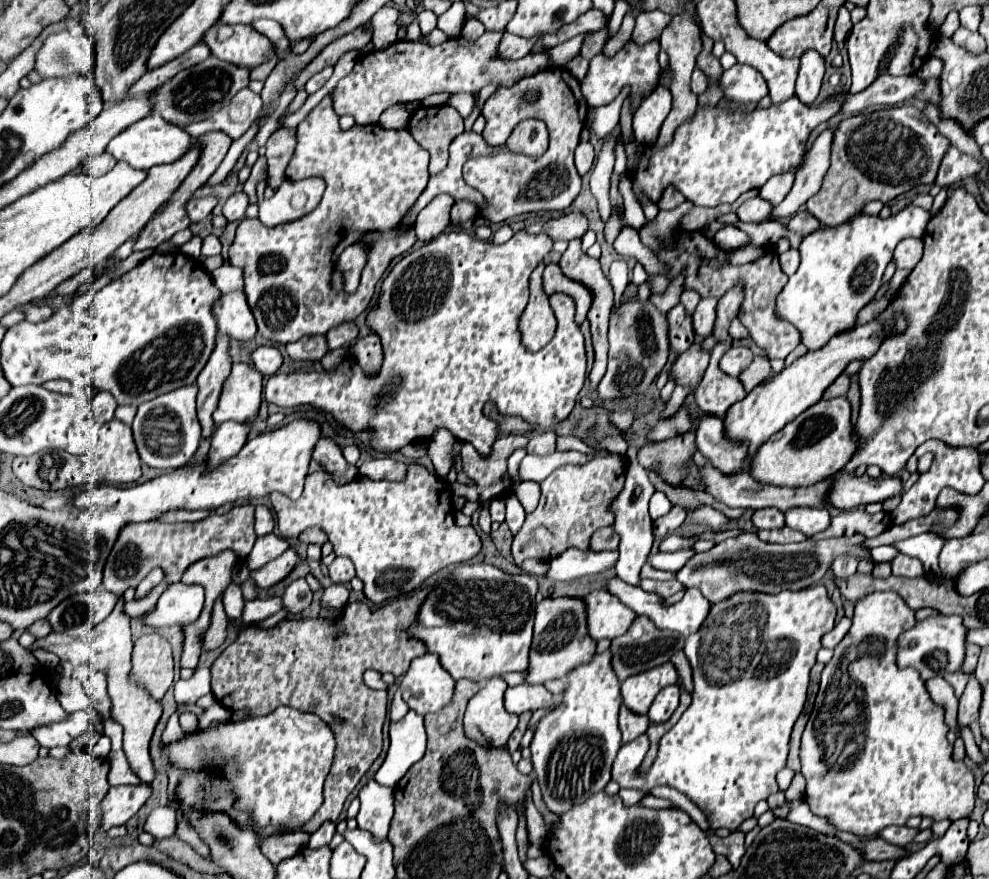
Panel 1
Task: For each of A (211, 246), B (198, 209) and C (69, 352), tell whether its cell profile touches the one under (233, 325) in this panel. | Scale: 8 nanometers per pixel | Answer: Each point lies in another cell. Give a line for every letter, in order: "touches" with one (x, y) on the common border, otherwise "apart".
A: apart
B: apart
C: touches (215, 313)

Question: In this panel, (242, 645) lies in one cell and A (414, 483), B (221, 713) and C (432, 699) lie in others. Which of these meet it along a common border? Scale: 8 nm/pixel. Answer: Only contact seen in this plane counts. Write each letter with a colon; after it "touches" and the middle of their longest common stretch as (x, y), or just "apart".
A: touches (391, 599)
B: touches (225, 706)
C: touches (412, 660)

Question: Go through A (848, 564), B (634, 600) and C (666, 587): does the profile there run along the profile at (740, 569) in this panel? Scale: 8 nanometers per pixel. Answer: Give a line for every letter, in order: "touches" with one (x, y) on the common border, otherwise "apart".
A: touches (843, 555)
B: touches (701, 593)
C: touches (680, 582)

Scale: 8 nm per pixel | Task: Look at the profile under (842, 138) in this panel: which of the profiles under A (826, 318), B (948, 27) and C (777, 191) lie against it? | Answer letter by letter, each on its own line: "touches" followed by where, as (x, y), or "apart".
A: touches (842, 221)
B: apart
C: apart

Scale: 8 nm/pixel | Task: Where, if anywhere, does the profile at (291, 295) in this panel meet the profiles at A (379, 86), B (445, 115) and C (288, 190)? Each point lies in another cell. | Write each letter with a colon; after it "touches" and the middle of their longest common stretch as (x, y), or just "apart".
A: touches (333, 105)
B: touches (422, 147)
C: touches (308, 212)

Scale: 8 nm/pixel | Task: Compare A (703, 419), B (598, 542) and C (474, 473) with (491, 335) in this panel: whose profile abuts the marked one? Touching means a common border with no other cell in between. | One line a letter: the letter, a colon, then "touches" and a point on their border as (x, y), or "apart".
A: apart
B: apart
C: touches (478, 450)

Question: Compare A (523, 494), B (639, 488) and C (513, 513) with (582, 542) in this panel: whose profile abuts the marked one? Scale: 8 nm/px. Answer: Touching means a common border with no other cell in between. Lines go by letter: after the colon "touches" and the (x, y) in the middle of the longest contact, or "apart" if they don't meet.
A: touches (539, 500)
B: touches (615, 496)
C: touches (521, 525)

